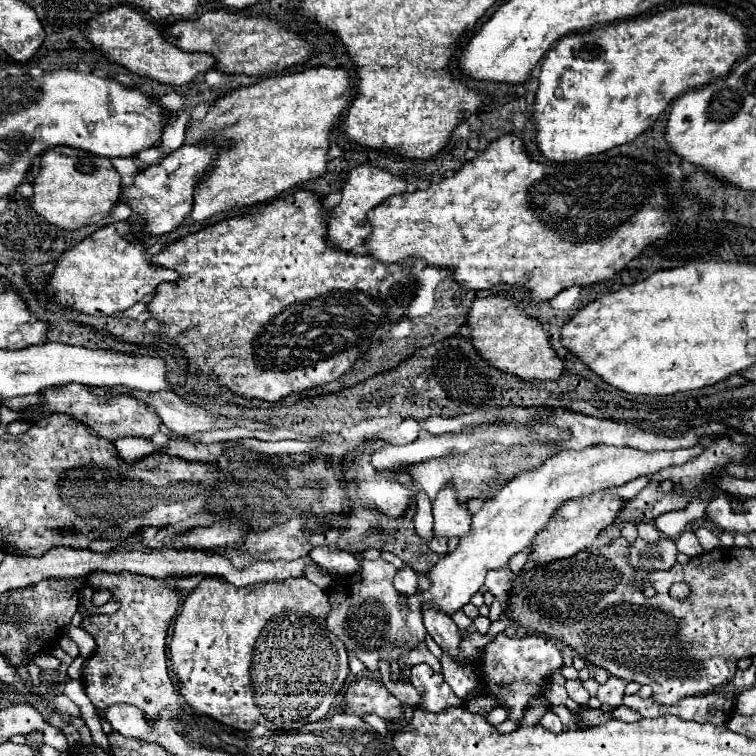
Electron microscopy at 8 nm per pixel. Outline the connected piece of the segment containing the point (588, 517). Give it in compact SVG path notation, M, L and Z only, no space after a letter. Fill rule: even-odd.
M589 494L583 498L571 498L563 502L563 506L559 506L559 510L551 516L551 522L547 522L547 526L535 536L535 542L531 544L529 560L533 562L533 566L539 566L559 558L575 556L577 552L585 550L597 538L597 534L617 518L621 506L623 502L619 498L603 500L601 494Z

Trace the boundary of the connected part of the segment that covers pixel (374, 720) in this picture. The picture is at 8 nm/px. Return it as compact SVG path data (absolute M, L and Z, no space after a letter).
M375 714L365 715L363 720L370 724L373 730L375 730L379 736L381 736L384 740L387 740L389 733L385 720Z

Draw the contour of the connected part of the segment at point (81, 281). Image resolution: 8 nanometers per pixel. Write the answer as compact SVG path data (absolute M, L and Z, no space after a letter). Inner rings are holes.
M115 222L99 228L73 248L65 250L47 278L47 296L55 298L63 308L71 308L75 312L89 316L115 316L153 294L157 284L175 282L179 276L173 270L151 266L145 246L125 238L129 230L127 222Z

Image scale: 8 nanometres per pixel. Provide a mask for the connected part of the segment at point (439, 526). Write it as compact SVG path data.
M445 486L437 494L437 500L433 502L433 516L435 536L463 538L471 528L471 516L467 512L467 506L455 502L455 490L451 486Z

